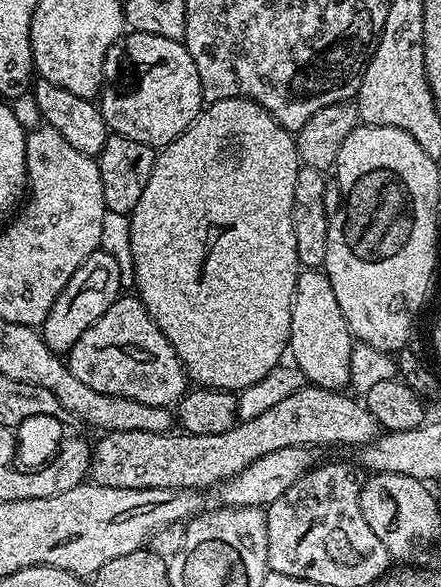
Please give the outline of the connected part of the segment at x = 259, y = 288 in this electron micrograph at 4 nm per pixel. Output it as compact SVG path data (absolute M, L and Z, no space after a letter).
M230 96L224 100L212 100L199 113L198 118L188 126L173 142L169 142L165 147L158 149L155 157L155 165L153 166L153 174L149 174L149 182L145 185L145 191L141 193L141 198L137 202L137 206L129 214L129 242L132 244L132 270L135 273L134 291L140 300L143 301L145 307L149 310L149 314L157 322L157 326L161 330L161 334L165 334L165 338L169 338L169 342L175 348L175 352L179 355L179 360L183 364L183 368L188 377L196 385L204 388L220 388L226 392L234 392L240 394L249 386L261 381L273 369L278 368L288 351L291 343L291 311L293 310L293 298L295 297L295 287L297 286L297 278L301 271L301 265L297 258L297 238L293 235L293 186L297 186L297 174L301 167L299 159L299 151L295 145L295 136L288 132L286 128L280 126L272 116L270 116L260 104L248 100L246 96Z

